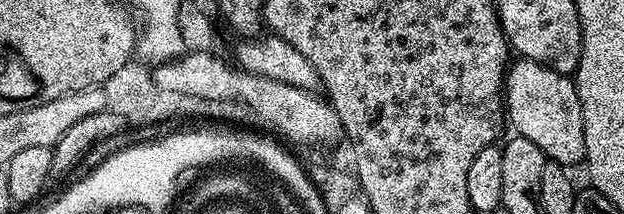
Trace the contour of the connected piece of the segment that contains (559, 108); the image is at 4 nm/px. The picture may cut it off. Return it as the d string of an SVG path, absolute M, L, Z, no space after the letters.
M517 58L510 63L505 73L505 107L512 131L539 146L546 160L566 166L580 165L585 158L585 119L579 106L576 83L570 77L559 74L534 60Z

